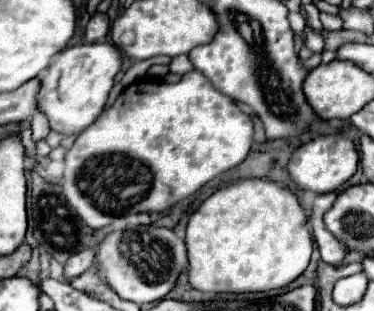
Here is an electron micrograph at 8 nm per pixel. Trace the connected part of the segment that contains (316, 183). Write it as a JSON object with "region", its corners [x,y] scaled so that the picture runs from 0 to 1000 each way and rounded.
{"region":[[[893,428],[893,434],[850,434],[845,447],[829,447],[824,460],[802,466],[770,524],[775,576],[802,601],[840,621],[877,621],[909,608],[914,588],[925,588],[957,537],[957,486],[947,453],[930,434]]]}

